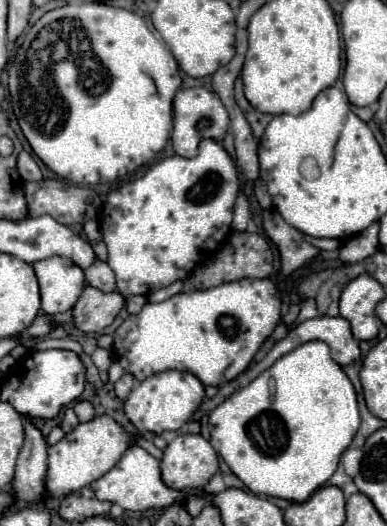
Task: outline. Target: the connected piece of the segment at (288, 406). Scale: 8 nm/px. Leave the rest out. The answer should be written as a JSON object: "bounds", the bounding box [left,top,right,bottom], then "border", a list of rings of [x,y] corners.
{"bounds":[209,340,359,502],"border":[[[311,340],[301,344],[299,348],[291,350],[289,354],[285,354],[283,358],[279,358],[271,368],[267,368],[265,372],[261,372],[249,386],[241,388],[239,392],[235,392],[231,398],[227,398],[225,402],[221,402],[211,414],[209,414],[209,432],[211,432],[211,440],[217,442],[217,452],[219,456],[225,460],[225,464],[231,468],[231,472],[253,492],[253,494],[265,494],[265,496],[273,496],[273,498],[285,498],[291,502],[305,502],[305,498],[309,498],[309,494],[313,494],[317,488],[321,488],[337,470],[339,458],[343,454],[343,450],[351,444],[357,428],[359,428],[359,408],[357,408],[357,396],[355,396],[355,388],[351,384],[351,380],[347,378],[347,374],[343,372],[343,368],[333,362],[331,358],[331,350],[325,342],[319,340]]]}

